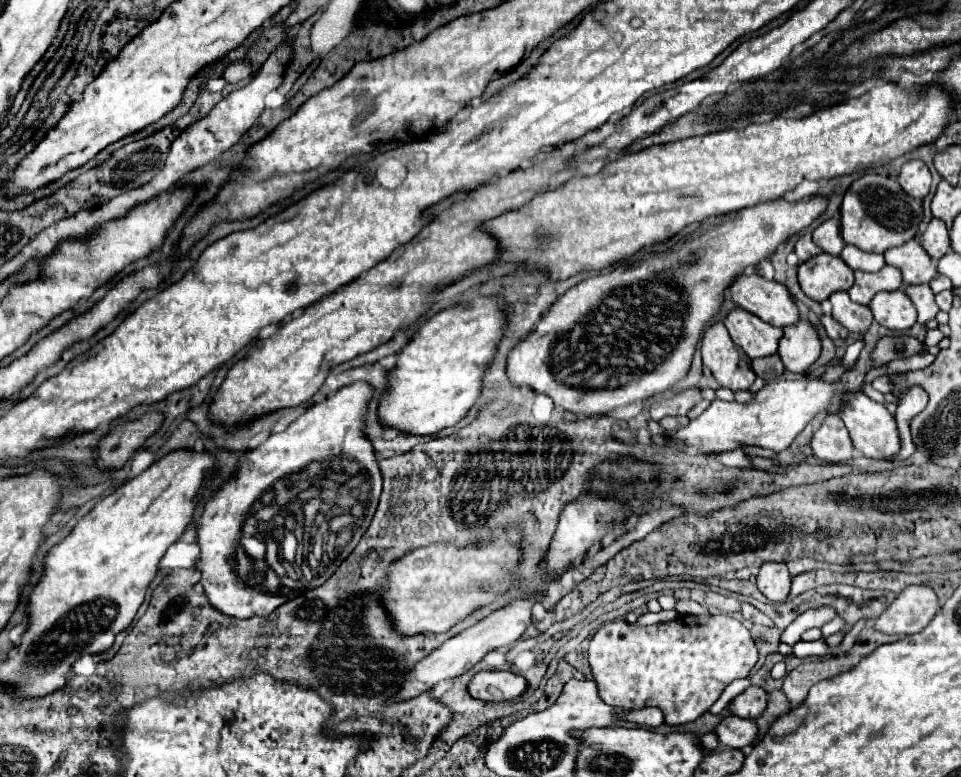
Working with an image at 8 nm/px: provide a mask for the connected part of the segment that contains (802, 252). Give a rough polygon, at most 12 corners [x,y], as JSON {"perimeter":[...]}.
{"perimeter":[[803,234],[795,244],[799,262],[821,254],[813,244],[811,234]]}

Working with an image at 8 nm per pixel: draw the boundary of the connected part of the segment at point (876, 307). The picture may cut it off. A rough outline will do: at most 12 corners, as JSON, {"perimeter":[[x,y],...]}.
{"perimeter":[[901,290],[879,292],[869,302],[889,330],[909,330],[917,310]]}

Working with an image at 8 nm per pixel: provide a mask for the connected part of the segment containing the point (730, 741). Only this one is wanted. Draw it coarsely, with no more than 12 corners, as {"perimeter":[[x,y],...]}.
{"perimeter":[[731,714],[715,726],[721,744],[743,748],[757,740],[755,720]]}

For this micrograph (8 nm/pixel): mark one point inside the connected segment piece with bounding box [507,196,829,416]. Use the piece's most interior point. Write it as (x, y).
(616, 338)

